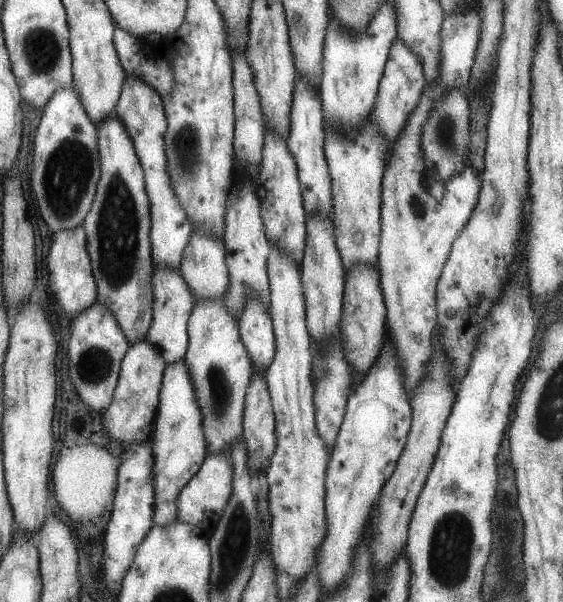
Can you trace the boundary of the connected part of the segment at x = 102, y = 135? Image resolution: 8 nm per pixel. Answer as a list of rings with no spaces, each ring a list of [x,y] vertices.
[[[111,114],[96,127],[100,175],[91,208],[82,220],[97,301],[107,307],[129,345],[141,342],[152,317],[149,199],[144,174],[124,126]]]

